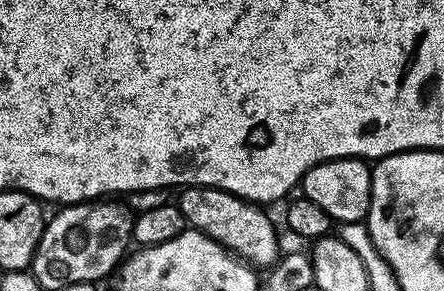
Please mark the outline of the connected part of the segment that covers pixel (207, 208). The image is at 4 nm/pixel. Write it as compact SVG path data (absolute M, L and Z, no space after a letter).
M184 187L177 192L178 208L184 213L187 224L193 230L203 231L227 251L233 251L239 259L255 269L269 269L278 262L278 231L257 203L248 203L238 195L215 187Z

